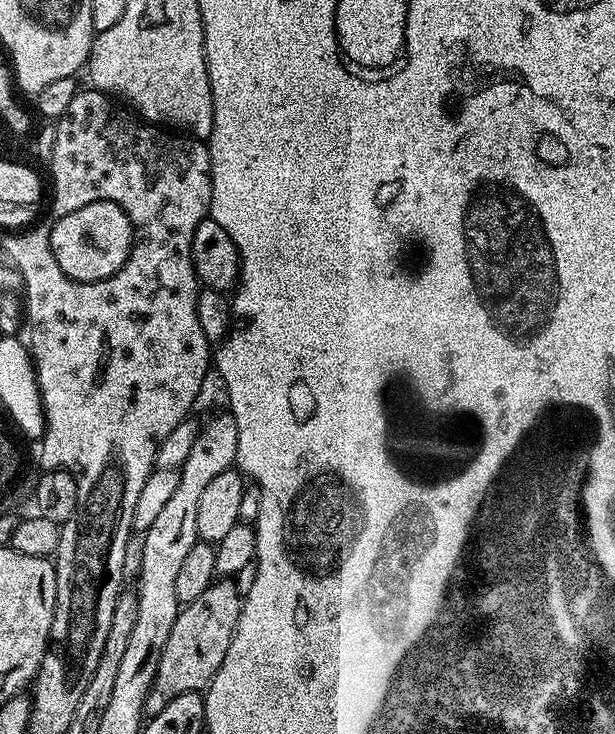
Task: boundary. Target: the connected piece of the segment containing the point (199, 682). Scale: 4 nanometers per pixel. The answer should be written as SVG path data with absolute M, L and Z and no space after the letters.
M220 578L212 583L194 602L183 605L176 616L174 626L170 626L170 636L158 662L156 677L148 697L144 702L144 712L149 717L157 716L178 694L187 692L203 693L214 678L238 626L242 597L235 589L232 578Z

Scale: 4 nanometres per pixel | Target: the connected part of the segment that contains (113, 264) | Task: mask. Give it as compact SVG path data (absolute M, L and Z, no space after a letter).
M99 200L75 208L70 214L55 219L49 229L51 253L59 269L70 279L92 284L112 277L128 260L135 240L132 220L116 203Z

